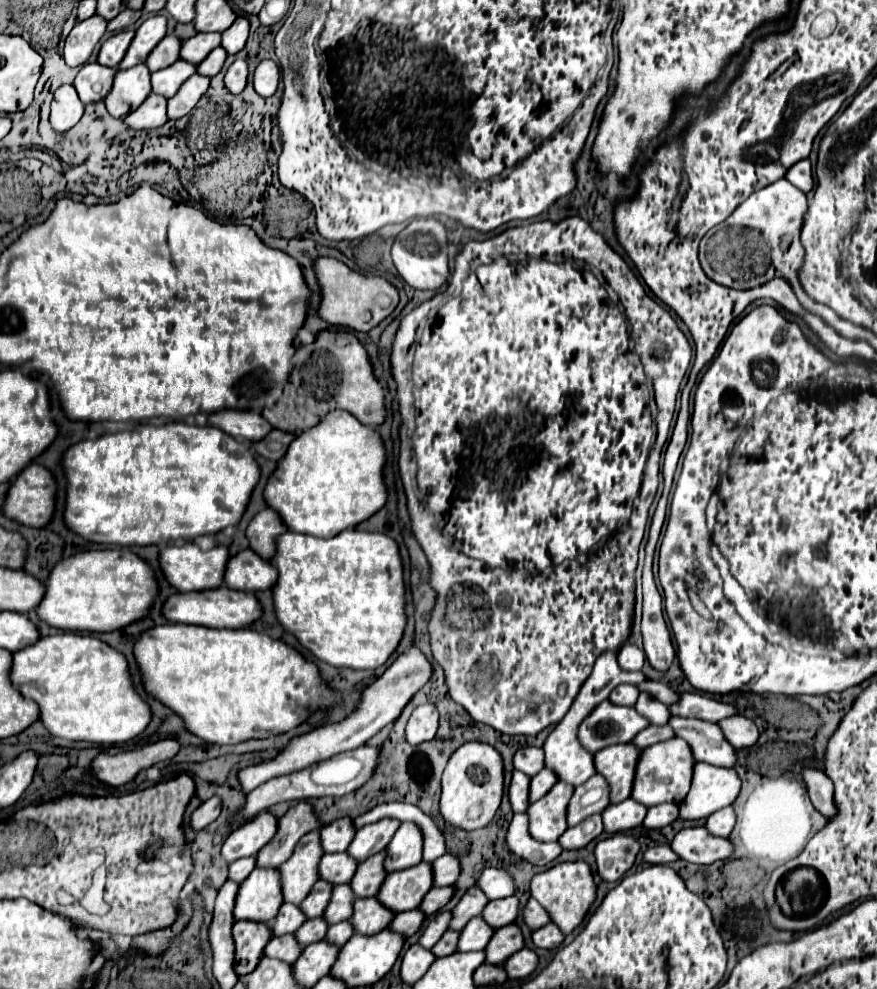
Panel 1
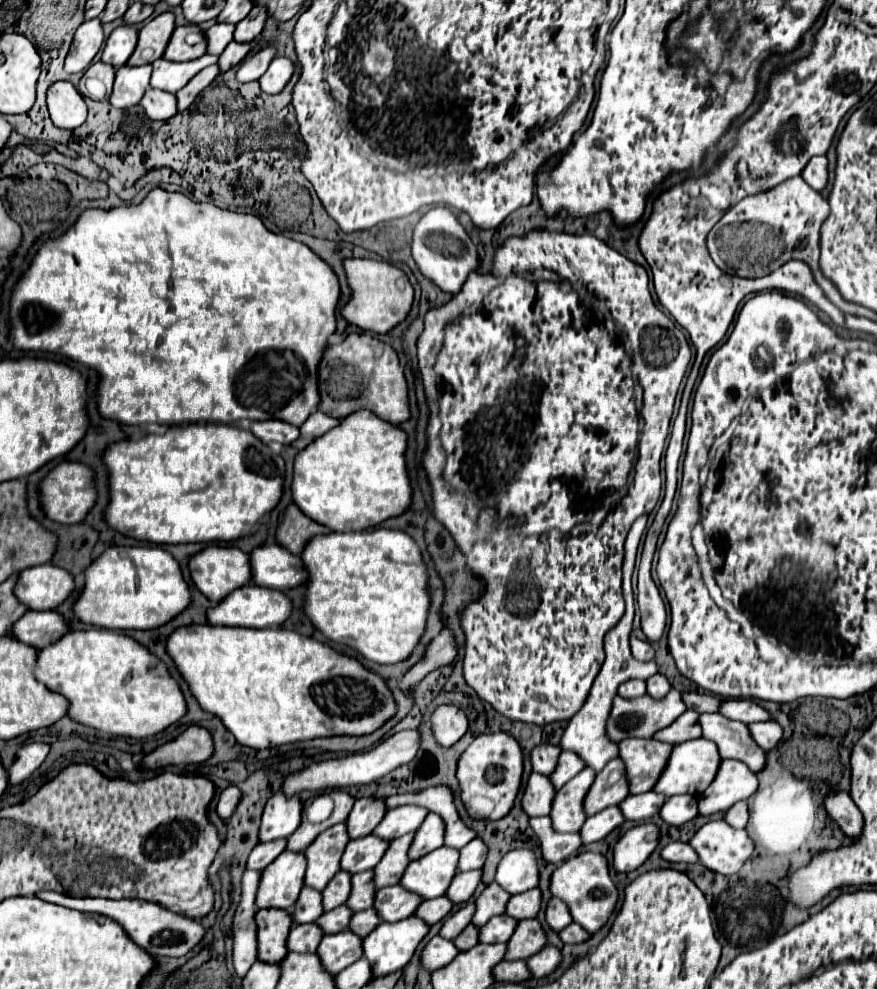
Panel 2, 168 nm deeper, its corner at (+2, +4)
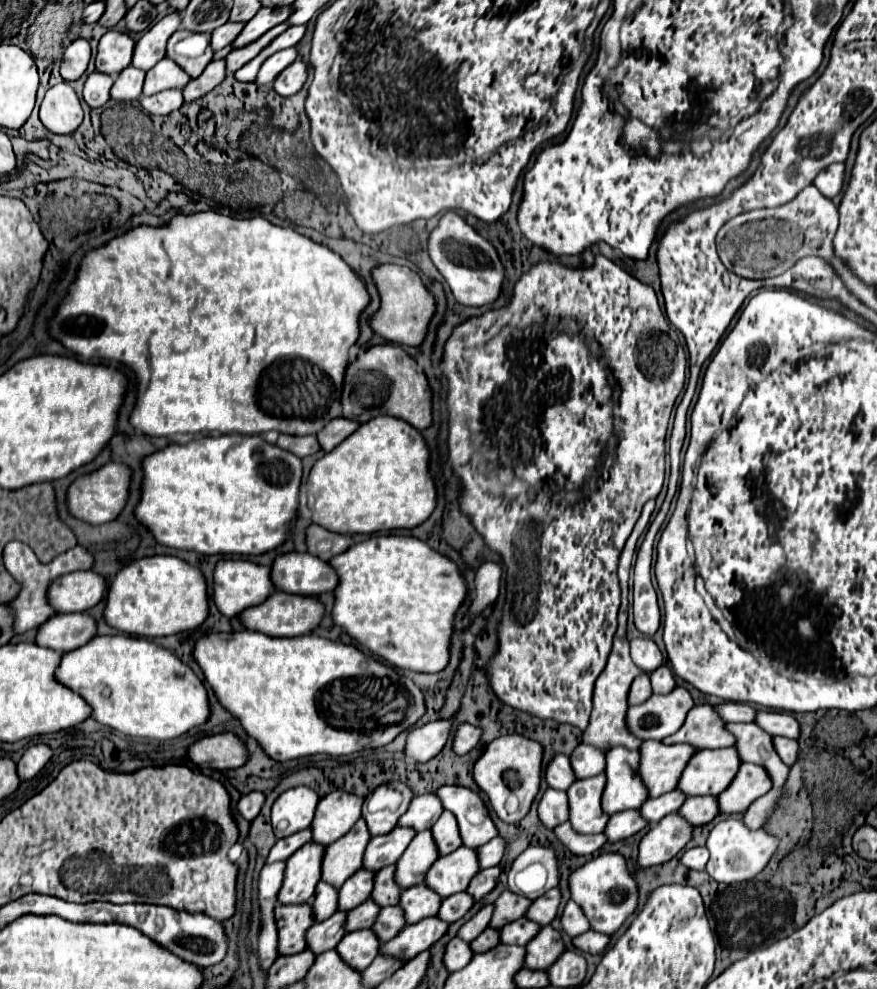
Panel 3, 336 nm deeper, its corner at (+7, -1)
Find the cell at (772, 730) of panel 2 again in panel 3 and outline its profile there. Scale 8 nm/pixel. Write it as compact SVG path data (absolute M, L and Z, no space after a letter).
M773 737L773 745L777 747L777 753L781 759L785 759L787 765L795 765L799 759L799 743L785 739L785 737Z

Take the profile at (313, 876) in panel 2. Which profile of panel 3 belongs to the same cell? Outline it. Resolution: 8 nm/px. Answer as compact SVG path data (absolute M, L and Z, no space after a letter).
M359 819L347 835L325 847L321 879L333 887L341 887L349 875L357 873L363 867L363 851L369 839L371 835L365 827L365 819Z

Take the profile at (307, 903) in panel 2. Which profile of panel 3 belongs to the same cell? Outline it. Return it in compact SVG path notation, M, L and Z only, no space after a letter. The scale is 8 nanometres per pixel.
M321 881L315 889L315 895L313 895L313 911L315 911L315 921L323 921L323 919L329 919L335 911L337 911L337 887Z

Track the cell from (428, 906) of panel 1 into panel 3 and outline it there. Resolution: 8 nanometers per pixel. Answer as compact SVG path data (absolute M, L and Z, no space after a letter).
M499 865L479 871L479 873L473 877L473 881L469 883L467 893L473 895L473 897L479 901L481 897L485 897L489 891L495 889L495 885L497 885L497 881L499 881L499 875L501 875L501 867L499 867Z

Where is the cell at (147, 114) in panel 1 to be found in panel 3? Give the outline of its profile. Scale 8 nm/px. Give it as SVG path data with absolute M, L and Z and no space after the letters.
M181 89L161 91L161 93L151 95L151 97L141 97L139 101L141 101L143 109L153 113L153 115L169 115L171 111L177 111L185 103Z

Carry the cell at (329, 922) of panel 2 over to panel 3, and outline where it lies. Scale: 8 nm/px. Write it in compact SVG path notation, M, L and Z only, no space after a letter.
M367 899L365 903L361 903L361 905L355 907L353 911L349 911L345 929L347 929L347 931L357 931L357 929L373 927L379 911L381 911L381 907L379 907L373 899Z

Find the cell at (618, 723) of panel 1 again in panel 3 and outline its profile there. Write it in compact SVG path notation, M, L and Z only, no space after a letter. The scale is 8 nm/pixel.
M675 687L667 695L653 695L649 701L629 707L627 727L639 739L657 739L675 733L685 723L685 715L693 709L693 697L685 687Z

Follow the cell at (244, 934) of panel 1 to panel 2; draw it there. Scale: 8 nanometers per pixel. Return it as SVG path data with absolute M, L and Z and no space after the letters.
M258 910L254 914L256 940L258 940L258 960L280 962L286 956L286 936L292 926L292 916L284 910Z

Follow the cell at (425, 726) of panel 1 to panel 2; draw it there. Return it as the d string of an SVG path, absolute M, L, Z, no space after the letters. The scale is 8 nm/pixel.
M450 704L436 706L434 712L428 716L430 730L440 746L452 746L456 744L464 732L468 730L468 718L466 714Z

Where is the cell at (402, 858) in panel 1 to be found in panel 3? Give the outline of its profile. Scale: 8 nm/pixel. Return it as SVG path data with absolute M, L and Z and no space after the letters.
M443 811L439 821L433 825L433 837L437 841L441 855L449 855L451 851L463 845L461 835L457 831L457 819L451 811Z

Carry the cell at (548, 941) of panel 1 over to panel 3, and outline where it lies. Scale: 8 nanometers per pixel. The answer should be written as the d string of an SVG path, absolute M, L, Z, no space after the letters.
M587 931L579 937L573 939L575 947L583 953L603 953L609 945L611 937L609 935L603 935L603 933L595 933L595 931Z

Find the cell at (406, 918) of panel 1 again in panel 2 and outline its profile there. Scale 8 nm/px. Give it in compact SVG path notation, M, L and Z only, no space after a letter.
M444 896L432 898L432 900L424 900L422 906L418 906L418 912L414 912L414 916L424 918L426 924L436 924L452 910L452 906L454 904L448 898L444 898Z

